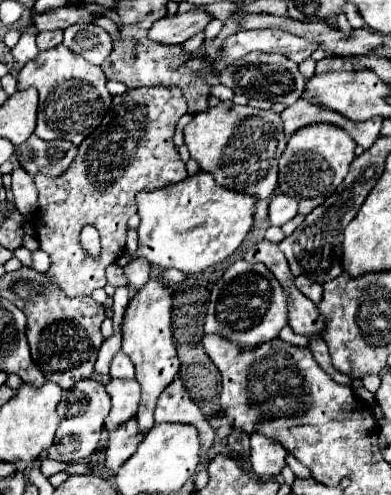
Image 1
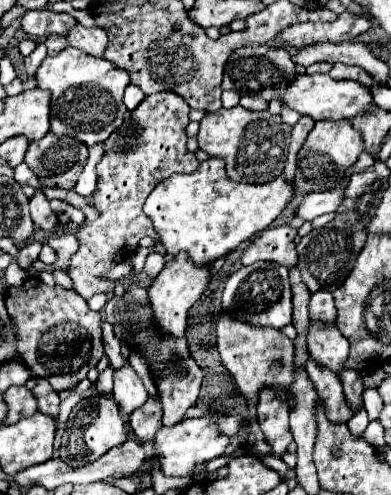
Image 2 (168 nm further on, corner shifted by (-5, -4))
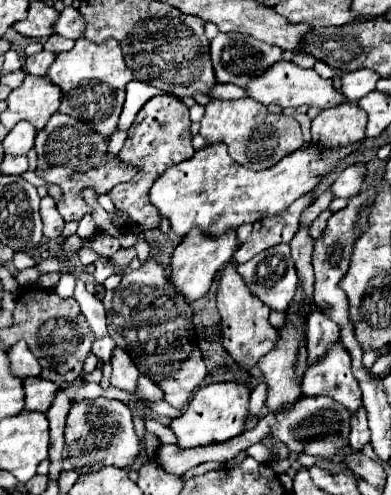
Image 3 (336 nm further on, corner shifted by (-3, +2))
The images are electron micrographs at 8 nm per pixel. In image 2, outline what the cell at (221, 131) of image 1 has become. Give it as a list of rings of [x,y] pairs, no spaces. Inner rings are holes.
[[[242,106],[230,110],[220,108],[214,114],[206,114],[200,122],[200,132],[196,136],[200,150],[210,158],[222,158],[226,162],[226,174],[234,182],[246,184],[266,184],[278,178],[284,170],[292,126],[288,126],[280,116],[268,110],[256,112]]]

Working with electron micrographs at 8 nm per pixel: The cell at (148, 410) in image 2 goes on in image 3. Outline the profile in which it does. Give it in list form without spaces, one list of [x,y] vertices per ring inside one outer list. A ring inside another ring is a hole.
[[[140,376],[138,380],[138,388],[136,388],[136,394],[144,400],[144,402],[156,402],[156,400],[162,400],[164,398],[164,392],[160,392],[160,388],[156,388],[156,384],[152,384],[148,380],[148,376]]]

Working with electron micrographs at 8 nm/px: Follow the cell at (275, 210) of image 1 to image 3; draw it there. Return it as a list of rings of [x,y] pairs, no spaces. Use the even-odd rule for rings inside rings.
[[[366,164],[348,166],[338,176],[338,180],[332,184],[330,190],[334,192],[336,198],[352,198],[352,196],[356,196],[362,190],[366,176],[368,176],[368,166]]]

